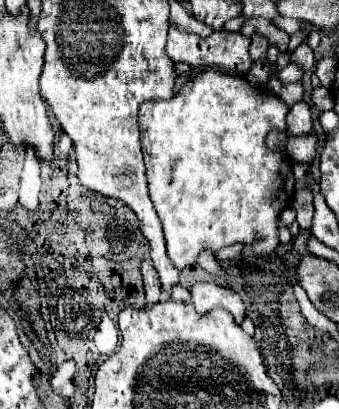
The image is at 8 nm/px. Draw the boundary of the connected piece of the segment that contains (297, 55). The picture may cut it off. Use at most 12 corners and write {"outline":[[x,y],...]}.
{"outline":[[308,41],[292,51],[290,61],[310,71],[314,65]]}

